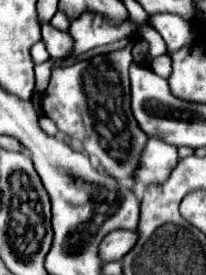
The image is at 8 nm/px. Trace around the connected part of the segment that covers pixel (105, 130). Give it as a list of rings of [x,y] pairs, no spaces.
[[[129,42],[129,46],[119,52],[113,52],[107,56],[95,56],[91,60],[83,60],[73,66],[65,66],[65,68],[55,66],[49,88],[45,90],[45,96],[43,96],[45,114],[51,120],[55,120],[59,132],[63,132],[71,140],[83,142],[83,150],[87,150],[89,156],[97,158],[99,164],[103,166],[103,170],[109,176],[113,176],[115,180],[133,178],[133,174],[139,166],[141,150],[145,148],[145,142],[149,140],[141,132],[141,128],[137,126],[137,120],[131,114],[131,90],[129,90],[129,66],[133,62],[131,46],[133,46],[133,42]]]

